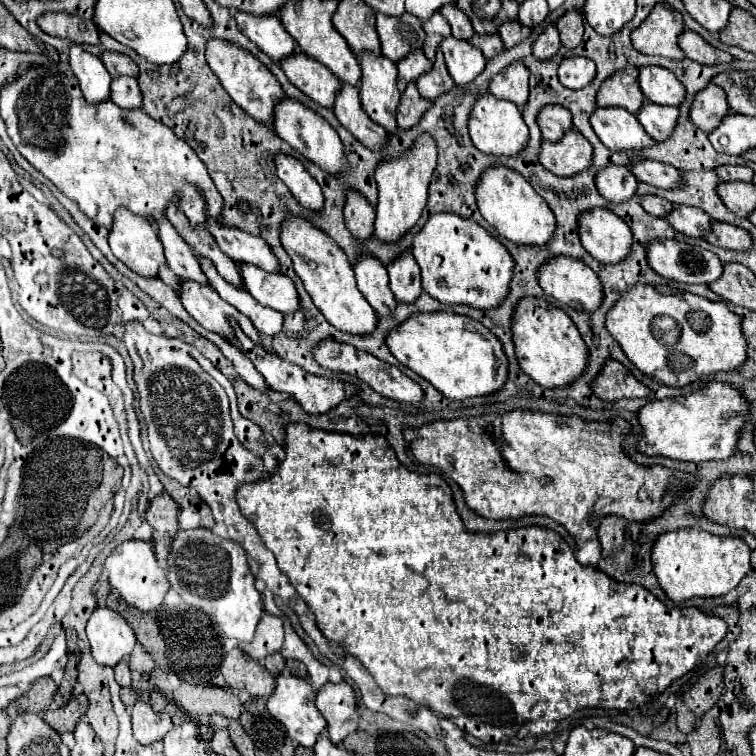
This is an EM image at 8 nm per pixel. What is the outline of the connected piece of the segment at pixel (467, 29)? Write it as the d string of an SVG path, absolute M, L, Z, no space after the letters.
M444 5L444 7L440 9L440 15L444 15L444 19L450 23L452 35L454 35L456 39L468 41L468 39L472 37L474 31L472 31L470 19L468 19L460 9L456 9L456 5Z

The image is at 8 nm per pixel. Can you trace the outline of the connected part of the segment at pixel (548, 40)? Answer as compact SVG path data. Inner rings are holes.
M548 25L544 29L544 33L536 39L534 47L532 47L532 53L538 61L548 61L552 59L556 53L560 51L560 39L558 39L558 31L554 25Z

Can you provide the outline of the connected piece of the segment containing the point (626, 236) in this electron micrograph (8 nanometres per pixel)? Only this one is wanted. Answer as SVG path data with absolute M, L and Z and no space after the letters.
M592 209L580 215L580 241L600 263L620 263L632 249L632 229L606 209Z

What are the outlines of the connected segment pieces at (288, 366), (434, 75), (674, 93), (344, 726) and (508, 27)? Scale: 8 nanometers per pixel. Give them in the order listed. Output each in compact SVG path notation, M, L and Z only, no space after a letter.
M232 321L232 327L234 327L234 331L236 331L236 339L238 339L238 343L240 343L240 349L244 351L246 357L250 357L250 361L256 365L256 369L264 375L268 387L274 389L274 391L278 391L278 393L288 393L294 401L298 401L298 405L300 405L306 413L310 413L310 415L328 413L332 407L340 405L344 399L350 397L340 381L336 381L336 379L326 379L326 377L316 377L316 375L304 371L302 367L298 367L298 365L294 365L294 363L288 363L286 359L280 359L276 353L264 351L260 345L254 345L254 341L238 327L236 321Z
M440 49L436 51L436 63L434 63L432 71L424 73L416 81L416 87L418 87L420 95L424 95L424 99L430 99L430 101L436 101L440 95L444 95L444 91L452 91L456 87L444 65L444 55Z
M640 67L640 87L648 101L658 105L680 105L686 99L684 85L664 67Z
M326 683L316 693L316 709L328 723L332 743L340 743L348 733L358 729L356 695L348 683Z
M508 21L508 23L502 23L500 29L498 29L498 35L502 37L502 43L506 49L512 49L514 45L518 45L520 41L524 41L528 35L530 35L530 29L520 25L518 21Z

